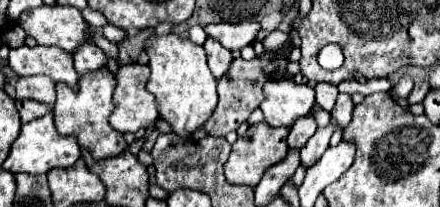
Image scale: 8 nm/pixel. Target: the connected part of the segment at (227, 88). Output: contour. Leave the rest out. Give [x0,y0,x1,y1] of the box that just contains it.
[204,45,292,137]

